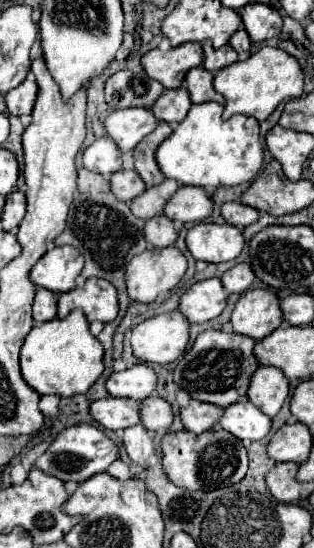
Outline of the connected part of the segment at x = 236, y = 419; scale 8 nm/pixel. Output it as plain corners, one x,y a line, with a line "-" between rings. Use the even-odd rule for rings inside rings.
241,401
225,407
223,417
219,419
219,427
241,441
257,441
269,433
271,419
265,413
259,413
251,401

